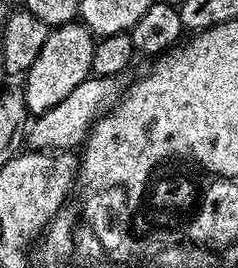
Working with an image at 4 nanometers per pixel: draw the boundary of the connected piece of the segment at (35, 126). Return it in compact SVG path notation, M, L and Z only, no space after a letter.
M127 73L116 74L112 78L90 76L62 100L62 104L54 104L46 112L35 115L26 130L26 142L33 150L49 152L72 152L88 137L92 126L104 114L107 114L121 98L130 85Z

